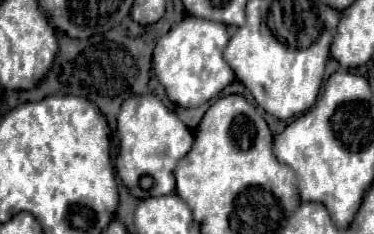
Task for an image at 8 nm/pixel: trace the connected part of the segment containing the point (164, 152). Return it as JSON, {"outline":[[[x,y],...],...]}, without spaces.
{"outline":[[[154,94],[132,96],[122,104],[118,114],[118,134],[120,134],[120,154],[116,160],[116,172],[136,198],[166,196],[176,188],[174,168],[194,144],[192,132],[182,124],[182,120],[168,110]]]}

